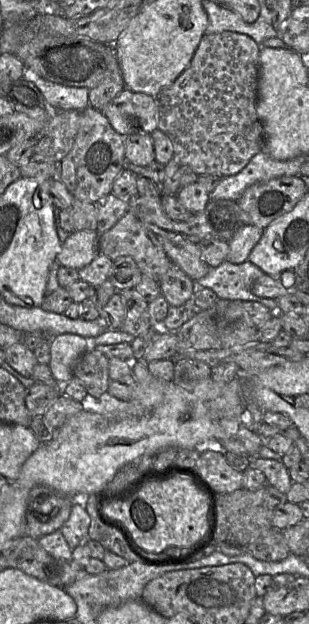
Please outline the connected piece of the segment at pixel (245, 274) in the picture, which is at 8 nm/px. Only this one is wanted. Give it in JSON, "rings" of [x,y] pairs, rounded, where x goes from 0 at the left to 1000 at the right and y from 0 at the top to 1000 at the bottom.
{"rings":[[[728,417],[702,428],[680,428],[676,436],[631,452],[641,460],[686,463],[709,479],[841,484],[880,498],[880,506],[906,505],[916,500],[893,479],[838,476],[812,466],[822,450],[854,439],[806,417],[780,423]]]}

